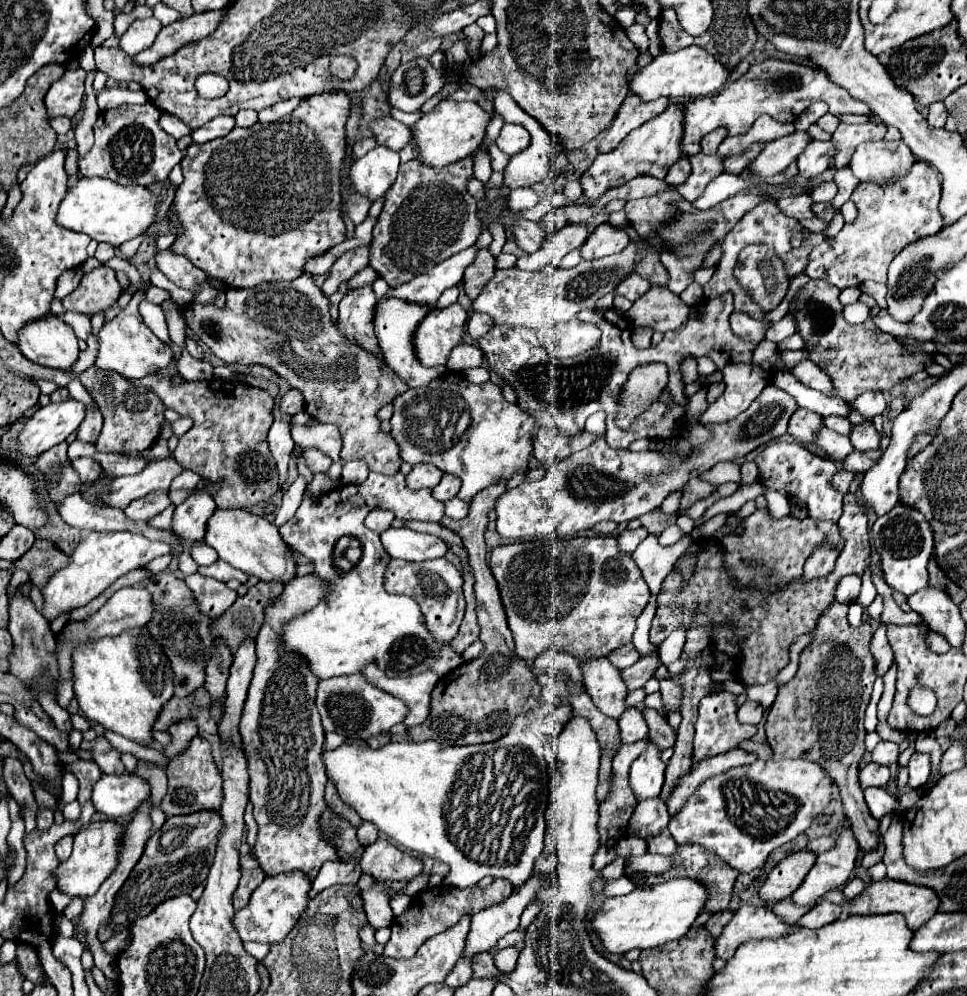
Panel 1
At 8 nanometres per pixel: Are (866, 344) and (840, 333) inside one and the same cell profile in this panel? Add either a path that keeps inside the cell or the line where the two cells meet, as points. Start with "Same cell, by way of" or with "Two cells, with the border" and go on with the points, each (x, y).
Same cell, by way of (856, 335)

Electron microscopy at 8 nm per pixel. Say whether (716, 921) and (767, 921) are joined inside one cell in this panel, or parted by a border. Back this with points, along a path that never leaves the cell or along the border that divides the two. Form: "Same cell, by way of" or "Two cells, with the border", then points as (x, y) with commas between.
Two cells, with the border (715, 937), (717, 937), (721, 933), (721, 930), (729, 923), (729, 920), (731, 920), (731, 918), (733, 917), (734, 911)

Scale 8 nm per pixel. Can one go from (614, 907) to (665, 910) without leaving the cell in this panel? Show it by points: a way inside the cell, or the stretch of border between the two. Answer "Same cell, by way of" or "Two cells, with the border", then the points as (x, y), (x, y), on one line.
Same cell, by way of (640, 914)

